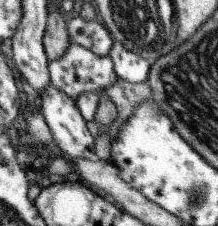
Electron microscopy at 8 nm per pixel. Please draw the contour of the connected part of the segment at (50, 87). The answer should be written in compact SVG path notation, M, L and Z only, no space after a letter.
M48 84L42 92L39 92L39 100L42 119L52 134L54 144L62 150L63 154L80 159L85 156L85 152L94 150L94 138L87 131L85 120L73 100L53 84Z

